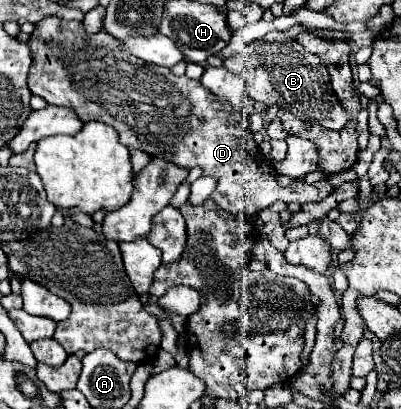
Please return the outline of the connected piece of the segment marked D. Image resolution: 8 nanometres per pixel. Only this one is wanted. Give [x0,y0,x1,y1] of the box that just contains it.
[29,17,333,217]

